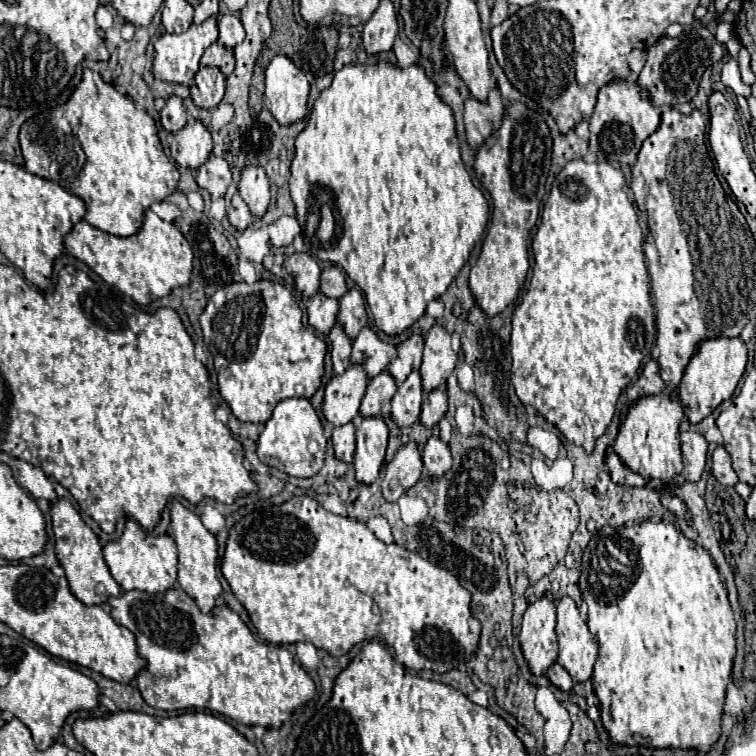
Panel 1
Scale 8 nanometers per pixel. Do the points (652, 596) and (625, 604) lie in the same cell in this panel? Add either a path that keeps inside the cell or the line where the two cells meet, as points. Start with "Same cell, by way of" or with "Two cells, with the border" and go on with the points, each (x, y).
Same cell, by way of (638, 595)

